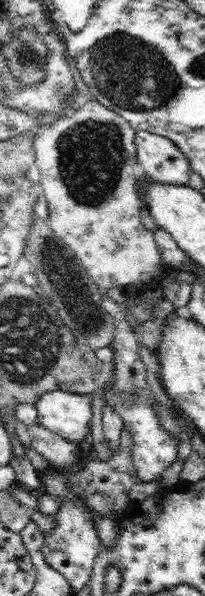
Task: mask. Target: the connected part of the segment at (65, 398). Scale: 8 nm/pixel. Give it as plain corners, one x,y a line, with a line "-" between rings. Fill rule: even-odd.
63,390
45,392
35,402
38,423
83,448
91,442
91,401
91,394

